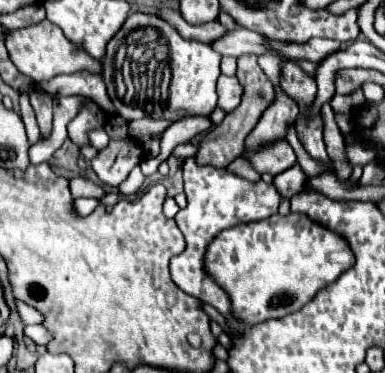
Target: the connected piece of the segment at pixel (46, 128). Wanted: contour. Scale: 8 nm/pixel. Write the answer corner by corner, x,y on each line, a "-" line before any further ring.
30,94
30,104
36,114
36,122
42,136
50,136
52,132
52,98
48,94

